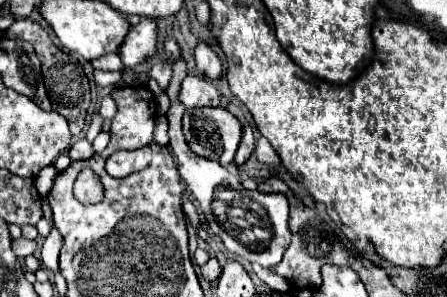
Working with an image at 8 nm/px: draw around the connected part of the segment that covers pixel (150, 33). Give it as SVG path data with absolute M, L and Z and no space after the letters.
M142 19L138 25L132 25L118 49L118 55L126 67L142 63L146 57L156 51L156 23L152 19Z

